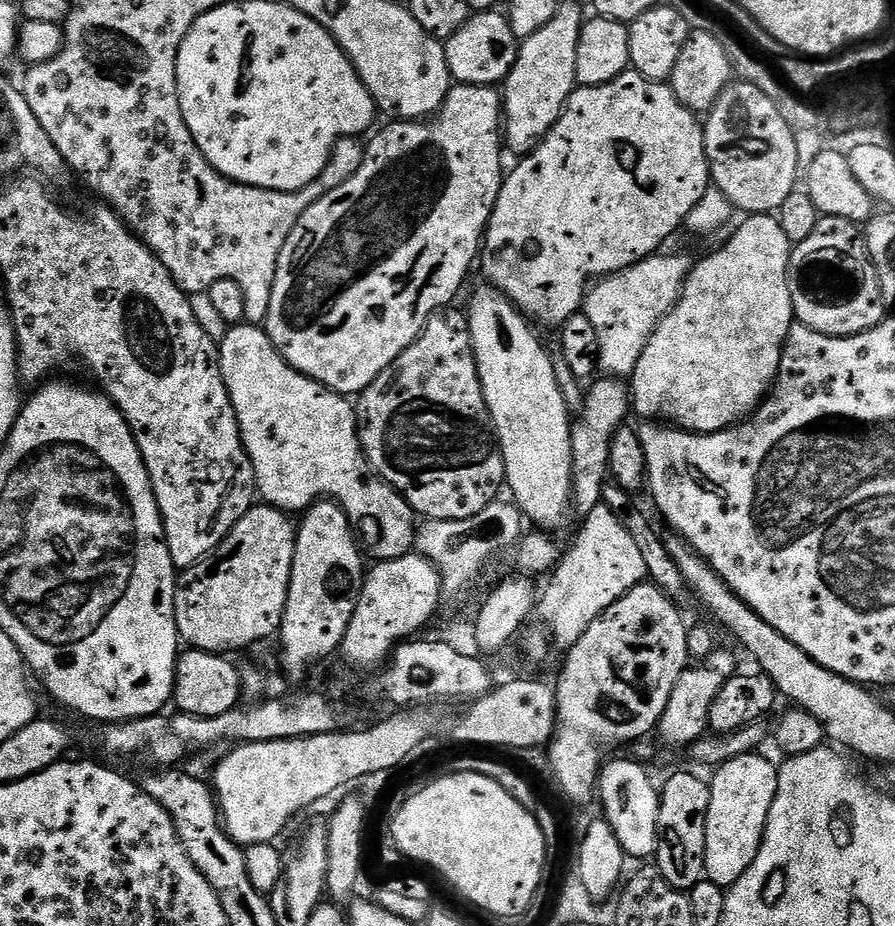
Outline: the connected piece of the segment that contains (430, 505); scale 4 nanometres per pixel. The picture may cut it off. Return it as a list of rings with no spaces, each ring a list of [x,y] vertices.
[[[456,306],[441,308],[428,320],[419,338],[395,360],[354,404],[364,457],[382,479],[403,496],[424,520],[461,520],[495,501],[506,484],[504,456],[488,413],[467,315]]]

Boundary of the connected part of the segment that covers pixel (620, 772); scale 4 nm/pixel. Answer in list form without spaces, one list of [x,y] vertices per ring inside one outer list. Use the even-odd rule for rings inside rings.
[[[635,758],[612,760],[601,767],[598,781],[598,800],[602,819],[609,824],[614,836],[621,844],[625,857],[632,856],[636,862],[648,862],[655,857],[658,842],[658,810],[660,793],[657,785],[652,785],[652,776],[645,765]]]

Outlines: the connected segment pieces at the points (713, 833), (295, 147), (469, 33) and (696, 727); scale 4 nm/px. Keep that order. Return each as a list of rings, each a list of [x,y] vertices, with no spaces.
[[[759,751],[747,752],[720,765],[710,776],[710,810],[706,814],[706,850],[704,875],[722,889],[731,888],[750,862],[758,858],[760,843],[764,841],[770,806],[778,790],[778,768]]]
[[[225,2],[216,11],[202,14],[198,22],[186,34],[182,46],[178,50],[176,63],[176,85],[178,86],[178,102],[182,110],[182,118],[194,138],[199,144],[202,154],[208,157],[210,166],[214,170],[224,173],[228,180],[235,180],[246,186],[255,188],[274,188],[277,190],[291,190],[310,186],[314,178],[322,170],[326,170],[328,156],[334,150],[336,141],[347,136],[360,136],[378,117],[376,103],[368,95],[366,86],[360,83],[358,74],[352,69],[352,63],[344,55],[344,51],[336,45],[334,37],[320,27],[306,14],[295,12],[290,6],[282,2],[276,4],[232,4]]]
[[[503,11],[478,12],[448,40],[443,41],[446,66],[458,84],[503,85],[520,53],[520,46]]]
[[[721,650],[710,653],[706,662],[699,666],[701,668],[695,668],[695,666],[685,668],[678,682],[674,682],[670,702],[666,702],[666,710],[658,725],[658,736],[661,736],[672,748],[680,748],[683,744],[691,746],[709,731],[710,706],[714,698],[718,698],[725,679],[737,671],[735,658],[730,653],[721,652]]]

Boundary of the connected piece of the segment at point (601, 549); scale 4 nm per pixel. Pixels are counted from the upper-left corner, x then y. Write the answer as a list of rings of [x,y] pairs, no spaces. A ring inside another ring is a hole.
[[[601,502],[594,510],[590,510],[588,516],[583,517],[584,525],[580,528],[580,533],[576,536],[576,541],[572,544],[572,549],[565,551],[560,557],[560,563],[554,569],[556,576],[556,588],[543,590],[538,600],[538,616],[543,627],[546,629],[551,643],[556,644],[561,650],[567,650],[586,634],[590,622],[594,622],[614,602],[618,602],[627,592],[634,590],[642,583],[645,583],[648,571],[646,562],[642,562],[642,554],[638,551],[638,546],[634,543],[634,538],[630,538],[630,533],[610,514],[608,507]]]

